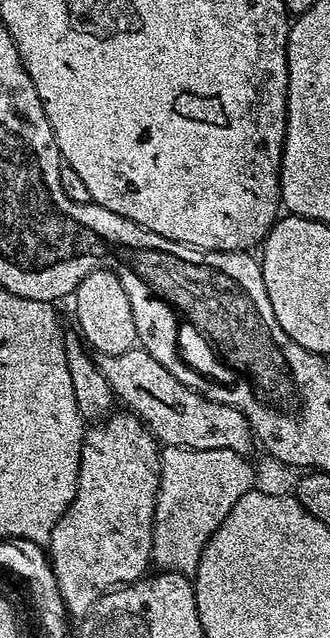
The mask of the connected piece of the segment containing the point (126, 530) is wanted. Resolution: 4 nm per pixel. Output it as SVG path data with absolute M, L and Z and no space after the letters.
M113 412L102 424L85 429L74 500L58 524L54 524L54 532L46 543L46 553L69 615L87 614L109 590L127 586L149 573L160 454L156 437L135 414Z

